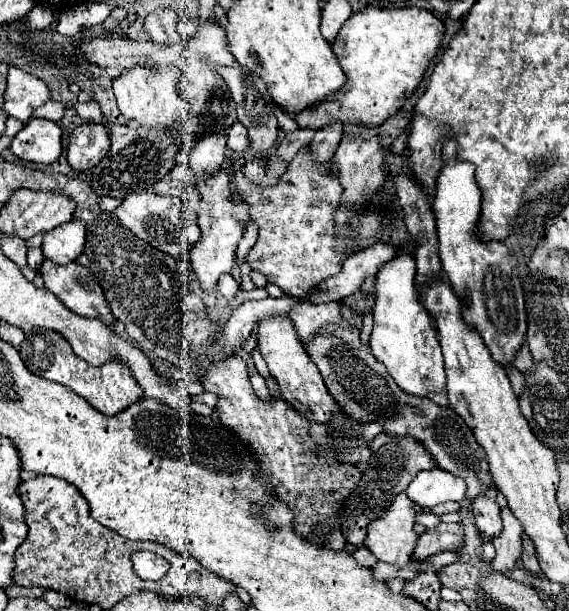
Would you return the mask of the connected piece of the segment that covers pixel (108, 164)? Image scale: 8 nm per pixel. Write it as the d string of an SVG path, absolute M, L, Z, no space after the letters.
M95 101L77 103L75 109L83 119L87 119L91 123L103 123L109 131L111 149L101 159L97 169L93 169L93 175L91 175L91 187L99 197L109 195L109 197L123 199L131 193L149 191L175 165L175 153L179 151L179 145L175 143L173 137L169 137L169 133L153 133L153 129L141 129L141 127L131 129L131 127L121 127L121 125L109 123L103 119L101 109Z

